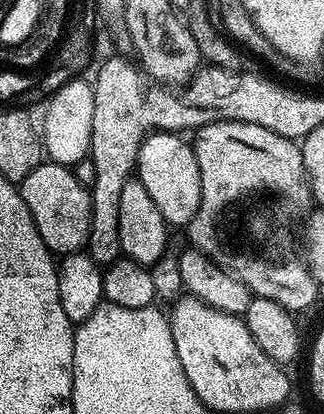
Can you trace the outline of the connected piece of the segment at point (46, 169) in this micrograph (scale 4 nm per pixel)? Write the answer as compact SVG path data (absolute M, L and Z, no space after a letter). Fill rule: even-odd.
M44 161L25 177L17 187L19 195L25 201L33 217L33 225L45 241L45 245L56 256L71 255L86 248L87 238L91 232L91 193L88 188L77 181L70 166L62 167L59 163Z

